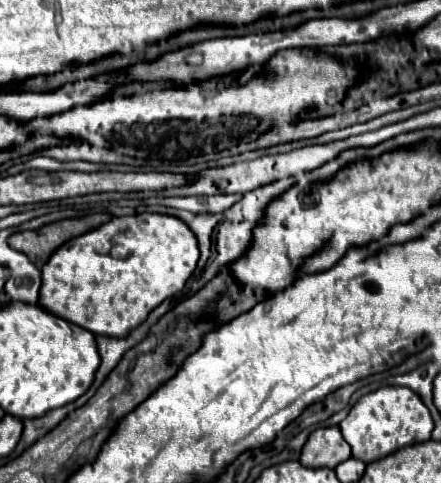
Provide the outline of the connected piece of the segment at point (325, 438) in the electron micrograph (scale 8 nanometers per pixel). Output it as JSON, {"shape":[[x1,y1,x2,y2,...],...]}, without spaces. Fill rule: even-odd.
{"shape":[[339,427,317,429,309,435,301,451,301,465,305,467,337,467,341,461,351,457,351,449,345,443]]}

